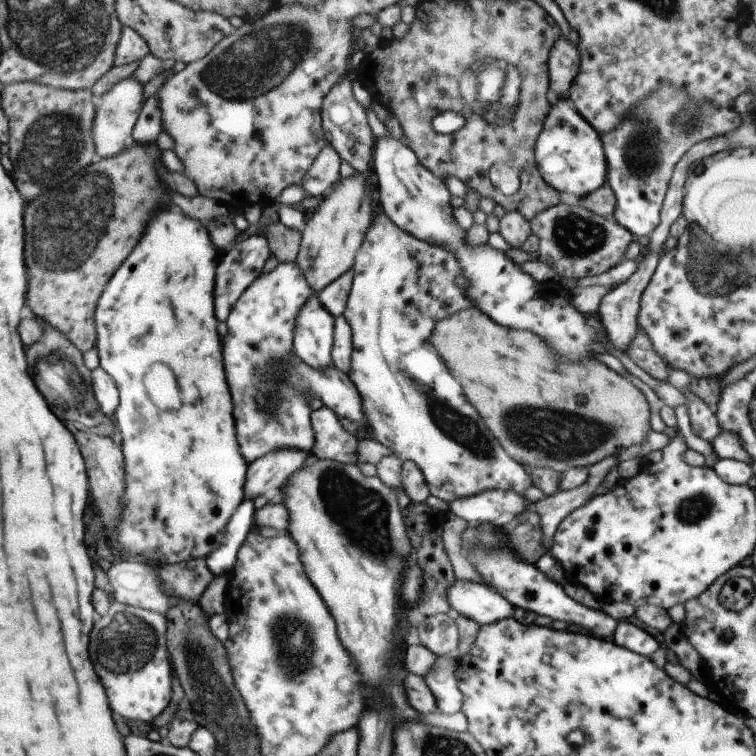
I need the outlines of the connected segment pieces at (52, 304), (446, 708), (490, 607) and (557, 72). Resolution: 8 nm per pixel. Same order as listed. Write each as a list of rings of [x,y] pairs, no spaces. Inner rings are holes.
[[[155,142],[149,146],[133,146],[121,152],[121,156],[105,158],[91,168],[81,170],[75,178],[75,188],[65,190],[64,185],[43,192],[25,212],[25,262],[29,264],[31,276],[29,306],[37,318],[64,333],[82,353],[96,347],[96,310],[105,284],[139,240],[143,224],[159,200],[161,182],[157,180],[159,175],[155,174],[153,162],[161,162],[161,154]]]
[[[450,655],[435,656],[431,670],[423,676],[425,686],[435,699],[437,710],[446,715],[459,712],[462,704],[455,676],[456,663],[451,660]]]
[[[455,579],[453,585],[445,589],[444,597],[452,616],[465,616],[467,620],[474,620],[480,625],[511,617],[514,609],[497,592],[481,583],[467,580]]]
[[[563,36],[557,39],[548,59],[549,88],[559,100],[566,99],[567,90],[579,72],[579,54]]]

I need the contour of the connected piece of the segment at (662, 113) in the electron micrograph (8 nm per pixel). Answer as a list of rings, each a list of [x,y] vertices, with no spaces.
[[[663,82],[660,88],[649,92],[643,102],[629,108],[629,114],[623,116],[617,128],[598,134],[607,162],[605,184],[615,196],[613,218],[633,236],[648,237],[659,226],[660,210],[671,183],[672,171],[693,144],[733,132],[741,124],[742,117],[736,109],[715,108],[709,100],[701,100],[697,118],[683,126],[677,122],[677,116],[681,116],[685,108],[689,108],[688,89]]]

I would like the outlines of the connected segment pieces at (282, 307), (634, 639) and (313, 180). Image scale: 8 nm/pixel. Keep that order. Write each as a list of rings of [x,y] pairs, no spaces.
[[[279,262],[245,288],[225,320],[225,368],[229,368],[229,388],[233,388],[233,400],[237,400],[237,440],[241,440],[241,456],[249,463],[275,448],[295,448],[309,454],[315,446],[313,408],[307,406],[311,394],[297,394],[293,388],[285,388],[281,379],[275,382],[267,376],[267,370],[279,370],[285,356],[295,356],[292,336],[296,318],[312,292],[295,262]]]
[[[624,620],[617,621],[616,630],[611,635],[612,640],[621,648],[645,657],[651,656],[660,647],[649,633]]]
[[[329,144],[316,156],[310,170],[301,179],[301,186],[307,196],[323,196],[339,179],[340,156]]]

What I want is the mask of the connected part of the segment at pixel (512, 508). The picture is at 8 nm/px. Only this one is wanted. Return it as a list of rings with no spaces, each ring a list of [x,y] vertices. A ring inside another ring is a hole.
[[[502,490],[483,491],[448,504],[448,511],[467,525],[489,522],[503,526],[529,508],[529,502],[523,496]]]

